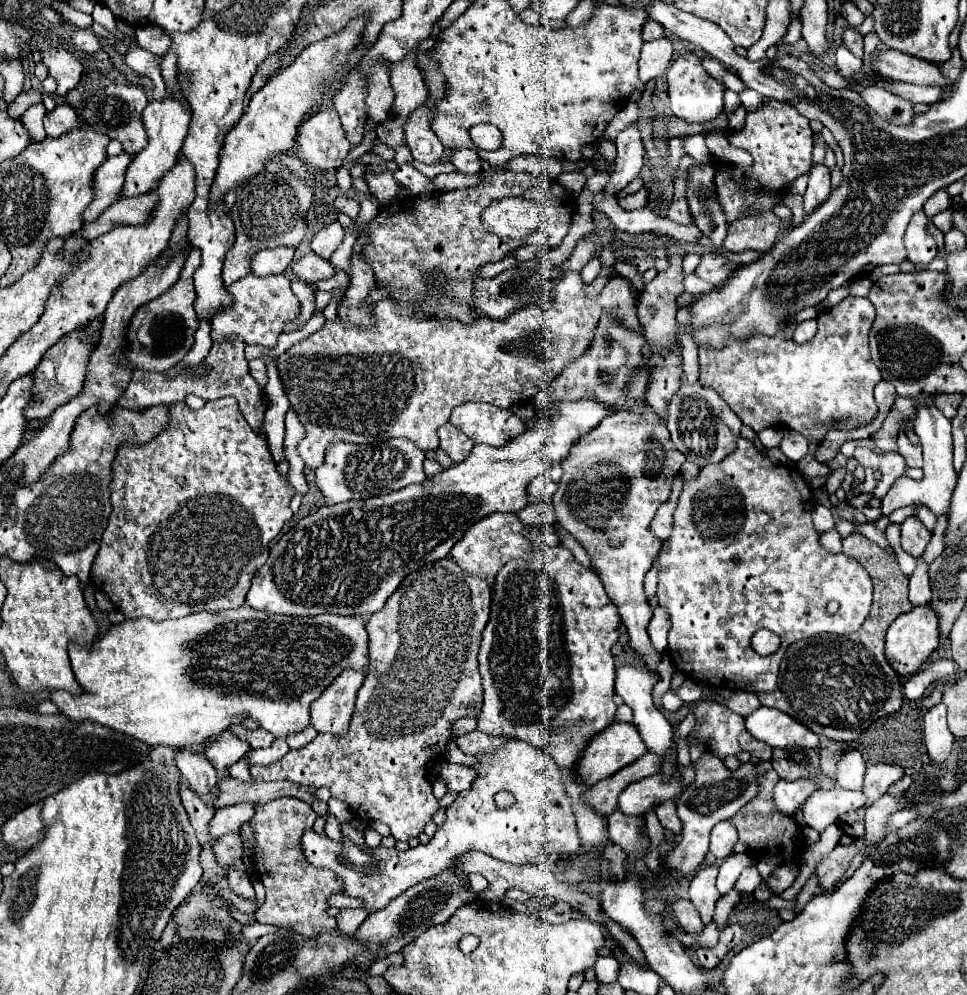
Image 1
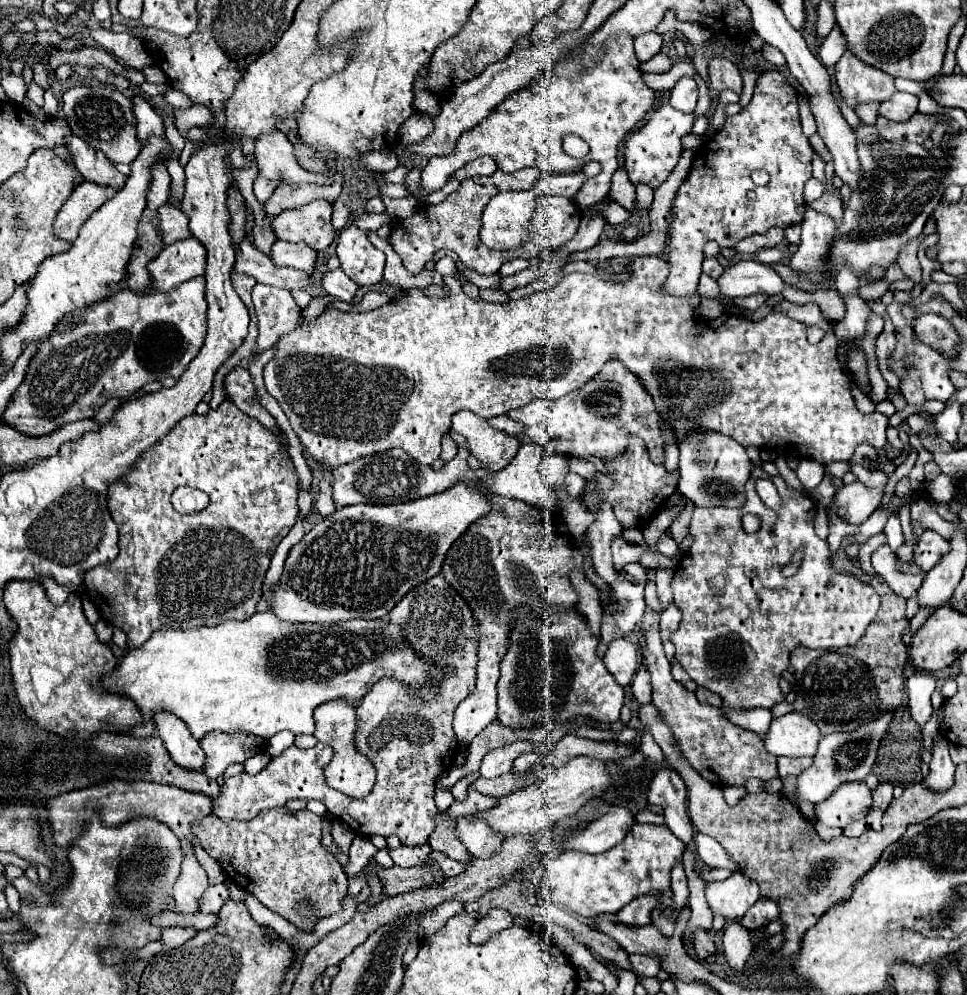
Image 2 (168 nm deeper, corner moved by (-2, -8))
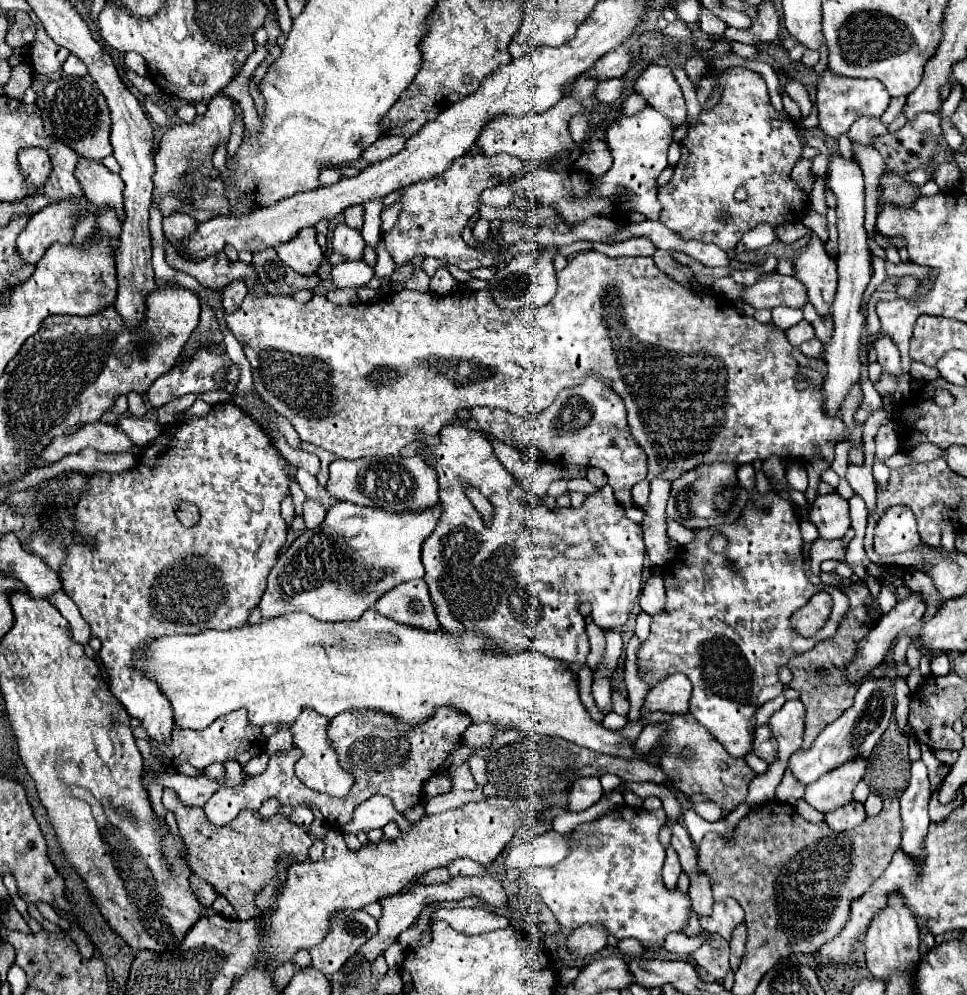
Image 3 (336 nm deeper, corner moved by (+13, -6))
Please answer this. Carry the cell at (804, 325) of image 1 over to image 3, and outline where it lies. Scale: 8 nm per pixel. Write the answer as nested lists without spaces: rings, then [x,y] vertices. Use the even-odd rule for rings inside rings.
[[[802,319],[798,325],[794,325],[786,331],[786,337],[794,347],[800,347],[804,341],[810,341],[814,337],[814,327]]]

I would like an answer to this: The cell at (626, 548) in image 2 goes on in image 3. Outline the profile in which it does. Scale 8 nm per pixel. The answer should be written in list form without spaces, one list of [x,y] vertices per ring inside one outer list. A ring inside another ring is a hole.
[[[454,421],[444,425],[436,447],[420,447],[420,457],[424,461],[432,459],[438,473],[442,513],[436,529],[422,545],[422,563],[426,567],[424,581],[440,625],[452,633],[480,629],[508,651],[534,649],[550,659],[584,665],[590,645],[578,605],[584,601],[592,605],[592,621],[600,629],[616,629],[632,615],[642,589],[642,571],[646,561],[642,529],[636,521],[624,515],[624,507],[616,503],[612,487],[600,487],[596,493],[588,495],[584,505],[578,509],[550,509],[544,499],[524,491],[516,483],[516,479],[494,455],[492,445],[482,439],[478,431],[462,427]],[[464,483],[476,487],[492,503],[494,513],[490,525],[484,523],[482,515],[466,497]]]

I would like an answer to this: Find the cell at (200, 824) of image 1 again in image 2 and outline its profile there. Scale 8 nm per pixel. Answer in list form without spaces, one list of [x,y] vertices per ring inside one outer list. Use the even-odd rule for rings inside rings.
[[[113,779],[113,781],[99,783],[99,785],[81,789],[81,791],[71,791],[71,793],[57,795],[55,799],[51,799],[45,805],[45,809],[47,809],[51,833],[55,837],[55,845],[63,847],[63,849],[67,849],[71,845],[71,841],[79,835],[81,823],[89,819],[93,809],[99,809],[101,821],[107,827],[121,825],[121,823],[125,823],[125,821],[129,821],[137,815],[151,815],[151,817],[167,823],[171,829],[175,829],[175,833],[181,839],[187,839],[191,843],[193,853],[195,853],[197,861],[203,865],[203,869],[207,871],[207,877],[209,877],[211,885],[219,885],[227,879],[227,875],[223,875],[221,865],[203,851],[197,835],[191,831],[191,823],[205,819],[213,809],[213,801],[203,797],[203,795],[195,795],[195,793],[189,793],[189,791],[183,791],[183,789],[177,789],[177,787],[171,787],[171,785],[157,785],[157,783],[149,783],[149,781],[125,783],[125,781]]]

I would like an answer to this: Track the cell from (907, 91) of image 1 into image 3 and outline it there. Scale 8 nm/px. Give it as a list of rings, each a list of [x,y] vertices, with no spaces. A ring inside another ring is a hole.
[[[860,117],[848,131],[848,137],[852,143],[862,143],[862,145],[874,145],[874,139],[884,135],[886,127],[880,123],[880,119],[872,117]]]

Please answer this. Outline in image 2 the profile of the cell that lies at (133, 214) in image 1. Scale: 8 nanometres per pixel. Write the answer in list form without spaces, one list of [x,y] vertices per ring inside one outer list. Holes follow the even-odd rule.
[[[165,203],[157,209],[157,229],[161,233],[163,245],[171,245],[175,241],[191,237],[187,225],[187,215],[179,207]]]

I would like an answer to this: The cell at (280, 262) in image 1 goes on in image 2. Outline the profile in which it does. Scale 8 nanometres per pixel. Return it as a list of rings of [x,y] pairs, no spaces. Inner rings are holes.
[[[277,239],[271,247],[271,261],[277,267],[293,267],[301,271],[313,271],[317,253],[307,247],[305,243],[289,243],[283,239]]]

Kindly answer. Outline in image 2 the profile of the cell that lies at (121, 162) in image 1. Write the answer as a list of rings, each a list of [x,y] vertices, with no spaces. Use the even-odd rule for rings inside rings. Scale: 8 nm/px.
[[[93,181],[79,183],[79,187],[75,187],[75,191],[63,203],[59,217],[55,219],[55,235],[67,241],[75,241],[81,225],[115,193],[117,191],[113,187],[103,187]]]

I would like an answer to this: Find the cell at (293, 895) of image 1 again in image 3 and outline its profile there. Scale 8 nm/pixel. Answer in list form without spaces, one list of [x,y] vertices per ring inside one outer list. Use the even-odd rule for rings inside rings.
[[[164,789],[162,803],[176,815],[178,831],[190,853],[188,861],[192,871],[212,885],[218,895],[224,895],[242,921],[258,915],[254,909],[254,895],[262,891],[268,881],[278,877],[276,859],[282,853],[290,853],[294,863],[304,863],[308,859],[312,839],[308,837],[306,829],[290,823],[284,815],[272,815],[270,819],[264,819],[258,813],[240,811],[234,821],[218,827],[208,821],[202,807],[184,807],[172,789]]]

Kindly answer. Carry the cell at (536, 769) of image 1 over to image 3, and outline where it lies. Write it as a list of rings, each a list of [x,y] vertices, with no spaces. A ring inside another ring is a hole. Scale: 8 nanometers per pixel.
[[[456,859],[452,865],[448,865],[448,871],[450,871],[454,877],[456,877],[456,875],[464,875],[464,877],[476,875],[476,877],[480,877],[480,875],[486,873],[486,867],[482,867],[482,865],[476,863],[476,861],[470,861],[470,859]]]

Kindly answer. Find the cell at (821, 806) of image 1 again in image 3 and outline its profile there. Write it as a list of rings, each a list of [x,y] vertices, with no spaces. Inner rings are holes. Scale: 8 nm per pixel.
[[[856,757],[832,769],[832,773],[826,773],[824,777],[820,777],[820,781],[806,785],[806,795],[804,795],[806,803],[810,803],[814,809],[822,813],[846,805],[846,801],[852,801],[852,789],[864,777],[866,765],[868,759]]]

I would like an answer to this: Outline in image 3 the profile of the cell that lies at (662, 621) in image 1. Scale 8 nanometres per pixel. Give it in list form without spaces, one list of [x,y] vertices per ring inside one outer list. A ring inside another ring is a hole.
[[[658,573],[648,575],[648,579],[642,587],[642,593],[640,593],[640,601],[638,601],[642,611],[648,615],[660,613],[660,609],[664,607],[664,597],[666,597],[666,591],[664,591],[662,575],[658,575]]]

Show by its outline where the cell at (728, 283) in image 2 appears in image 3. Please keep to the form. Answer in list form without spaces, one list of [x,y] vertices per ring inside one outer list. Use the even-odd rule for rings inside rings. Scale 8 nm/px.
[[[768,273],[766,279],[744,289],[744,301],[756,309],[774,309],[780,305],[802,309],[808,303],[808,293],[800,279]]]

